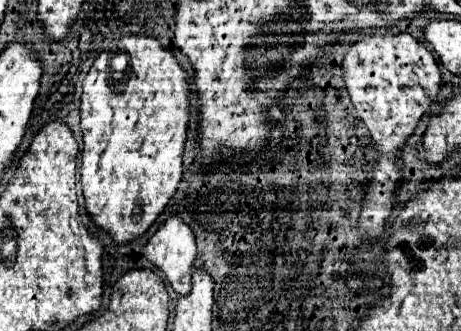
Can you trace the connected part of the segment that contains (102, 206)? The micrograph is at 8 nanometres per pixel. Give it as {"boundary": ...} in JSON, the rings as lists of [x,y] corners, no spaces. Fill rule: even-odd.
{"boundary":[[[126,36],[116,42],[116,52],[104,52],[90,68],[84,80],[80,104],[80,128],[84,134],[82,150],[82,192],[86,212],[98,228],[112,236],[116,244],[128,244],[140,238],[168,206],[182,180],[182,150],[190,120],[188,80],[182,66],[170,50],[164,50],[158,40],[142,36]],[[114,56],[126,56],[122,78],[114,80]]]}

